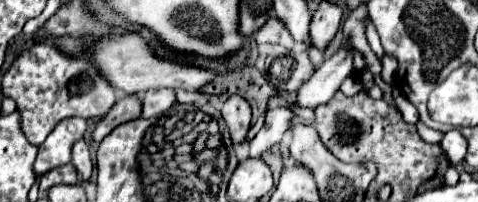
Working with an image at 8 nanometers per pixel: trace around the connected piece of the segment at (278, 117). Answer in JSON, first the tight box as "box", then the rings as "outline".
{"box":[250,107,294,157],"outline":[[[290,107],[268,109],[260,131],[250,141],[250,157],[260,157],[262,151],[270,149],[274,143],[280,143],[284,133],[290,129],[292,117],[294,117],[294,111]]]}

